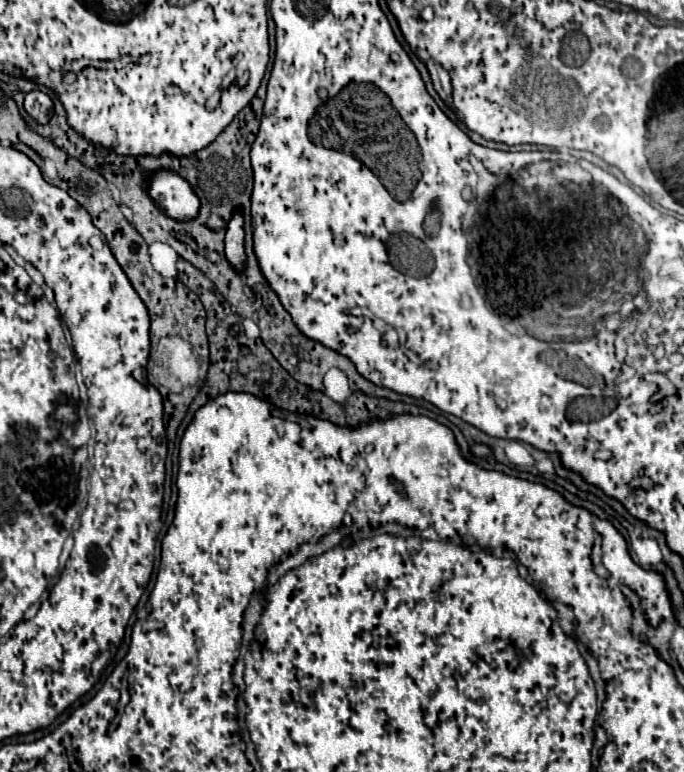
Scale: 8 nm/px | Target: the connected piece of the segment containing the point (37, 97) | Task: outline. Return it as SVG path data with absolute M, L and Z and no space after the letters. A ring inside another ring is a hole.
M31 91L25 95L23 109L27 111L27 115L33 121L47 125L47 121L51 119L51 113L53 113L53 103L51 103L49 95L45 95L43 91Z

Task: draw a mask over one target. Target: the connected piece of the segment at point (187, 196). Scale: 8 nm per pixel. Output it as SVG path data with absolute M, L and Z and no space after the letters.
M159 171L151 177L149 195L173 219L189 221L197 217L199 199L189 183L171 171Z

